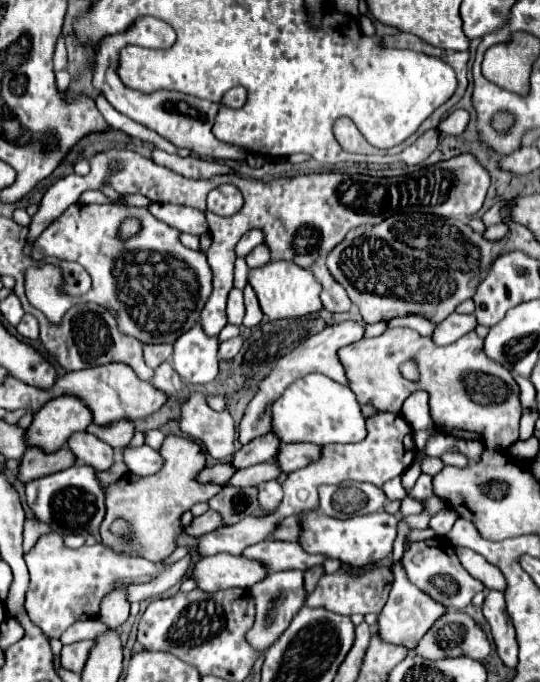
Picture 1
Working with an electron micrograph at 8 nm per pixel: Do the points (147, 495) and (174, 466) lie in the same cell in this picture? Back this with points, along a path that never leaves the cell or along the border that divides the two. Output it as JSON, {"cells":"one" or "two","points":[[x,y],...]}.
{"cells":"one","points":[[159,485]]}

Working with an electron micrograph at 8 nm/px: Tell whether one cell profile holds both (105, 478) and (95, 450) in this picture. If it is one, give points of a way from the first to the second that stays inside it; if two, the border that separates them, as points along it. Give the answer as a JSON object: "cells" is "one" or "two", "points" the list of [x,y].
{"cells":"two","points":[[98,471],[101,472],[109,470],[114,465],[114,457],[116,455]]}

